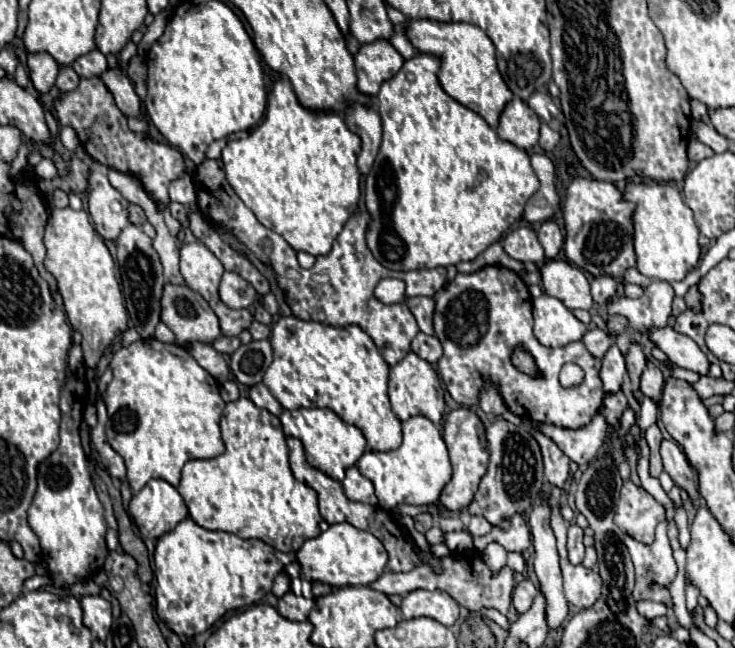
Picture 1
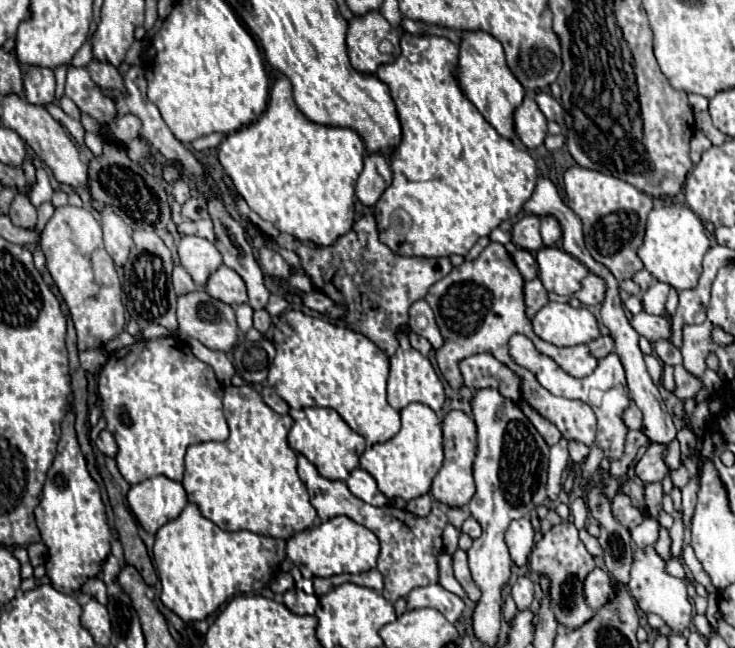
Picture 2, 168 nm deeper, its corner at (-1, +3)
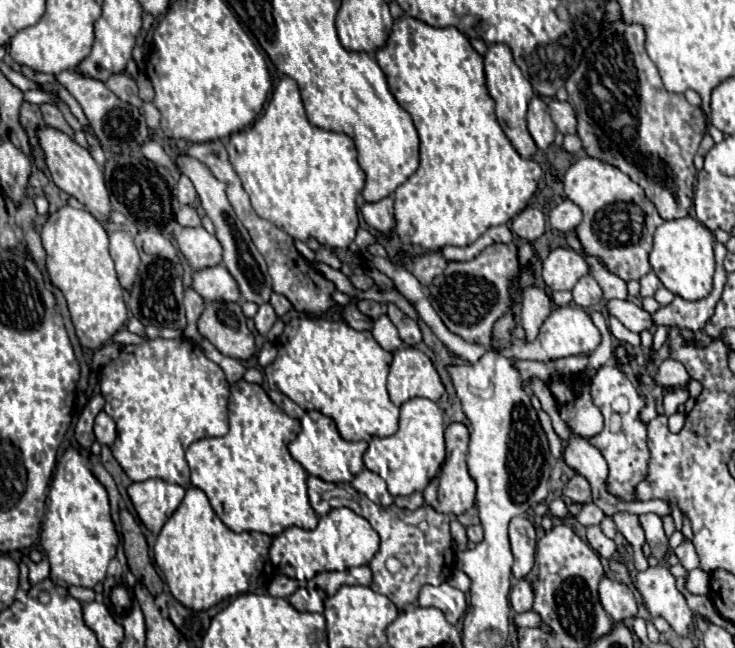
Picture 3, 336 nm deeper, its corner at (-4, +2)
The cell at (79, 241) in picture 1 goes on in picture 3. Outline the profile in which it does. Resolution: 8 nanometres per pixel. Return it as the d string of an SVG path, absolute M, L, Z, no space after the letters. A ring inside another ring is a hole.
M64 206L50 214L40 230L44 250L48 254L46 266L54 286L58 286L68 302L68 310L76 328L76 336L84 348L98 350L126 324L128 309L124 292L116 278L114 260L108 252L108 234L104 226L86 210Z

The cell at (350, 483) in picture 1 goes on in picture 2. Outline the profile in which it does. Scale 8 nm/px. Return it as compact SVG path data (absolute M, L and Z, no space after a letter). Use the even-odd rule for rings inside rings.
M353 469L349 473L349 479L347 479L347 487L353 495L357 495L359 499L363 499L365 503L369 505L375 505L375 507L383 507L387 503L387 497L379 491L377 487L377 481L365 471L365 469Z

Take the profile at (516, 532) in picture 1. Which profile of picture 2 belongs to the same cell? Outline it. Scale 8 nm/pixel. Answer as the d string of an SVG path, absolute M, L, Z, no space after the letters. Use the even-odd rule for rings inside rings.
M527 517L523 519L517 519L509 525L507 533L505 533L505 543L509 547L509 553L511 553L511 559L517 567L523 567L527 565L529 561L529 553L533 549L533 527L531 527L531 521Z

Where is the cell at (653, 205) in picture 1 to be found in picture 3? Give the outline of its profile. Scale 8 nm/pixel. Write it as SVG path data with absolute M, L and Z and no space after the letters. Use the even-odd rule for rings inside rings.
M696 218L668 220L656 228L654 246L650 252L650 266L660 282L674 294L686 300L706 298L712 290L712 274L715 272L715 237L712 231L702 226Z

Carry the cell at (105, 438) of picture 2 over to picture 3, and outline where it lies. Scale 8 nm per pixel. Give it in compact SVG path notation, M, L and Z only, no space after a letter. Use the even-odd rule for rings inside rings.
M100 412L96 416L94 434L96 434L96 440L100 444L104 444L104 446L112 446L114 444L114 440L116 440L116 424L106 412Z

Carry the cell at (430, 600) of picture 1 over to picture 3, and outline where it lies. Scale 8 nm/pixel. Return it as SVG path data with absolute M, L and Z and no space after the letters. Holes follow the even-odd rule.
M440 584L440 586L422 586L418 594L418 604L420 606L434 606L446 614L446 620L450 624L456 624L464 612L466 612L466 596L464 592L452 588L450 584Z

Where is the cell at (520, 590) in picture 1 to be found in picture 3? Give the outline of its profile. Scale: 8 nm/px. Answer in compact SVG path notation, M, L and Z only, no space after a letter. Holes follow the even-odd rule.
M518 580L510 590L510 604L514 612L528 612L532 610L534 602L534 590L528 580Z

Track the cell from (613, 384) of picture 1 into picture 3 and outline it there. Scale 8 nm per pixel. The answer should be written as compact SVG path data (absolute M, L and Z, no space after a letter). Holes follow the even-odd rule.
M602 366L590 380L592 400L604 414L604 430L590 438L602 456L608 462L608 492L622 498L634 500L634 488L640 480L644 480L648 470L648 446L646 446L646 424L638 422L638 412L644 408L644 398L620 370L620 366Z

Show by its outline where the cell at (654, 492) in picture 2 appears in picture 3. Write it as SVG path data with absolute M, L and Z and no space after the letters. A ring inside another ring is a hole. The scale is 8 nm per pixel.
M644 514L644 516L640 516L640 524L644 528L646 542L652 550L652 556L658 560L664 560L664 556L670 548L670 542L668 542L668 536L662 528L662 518L658 514Z

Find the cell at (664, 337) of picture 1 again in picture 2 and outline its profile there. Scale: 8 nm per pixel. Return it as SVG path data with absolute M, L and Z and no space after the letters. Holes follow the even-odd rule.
M641 311L639 315L631 317L631 327L647 337L651 343L655 343L657 339L669 339L669 331L671 331L671 321L661 317L661 315L651 315Z

